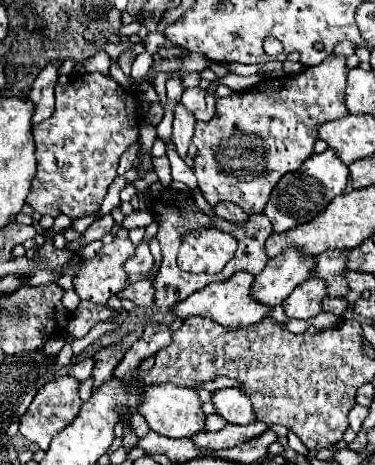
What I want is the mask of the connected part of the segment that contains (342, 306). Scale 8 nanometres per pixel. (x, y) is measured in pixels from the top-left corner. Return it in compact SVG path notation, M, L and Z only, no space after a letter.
M325 297L323 301L321 301L321 305L323 305L323 311L327 311L327 313L333 313L333 315L337 315L337 317L343 317L345 315L345 311L347 311L347 301L341 297L341 299L331 299L331 297Z

